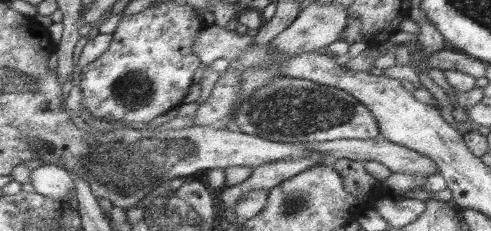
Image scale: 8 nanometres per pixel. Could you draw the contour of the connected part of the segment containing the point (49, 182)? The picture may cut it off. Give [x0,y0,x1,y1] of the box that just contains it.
[30,164,74,200]

